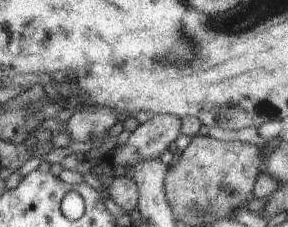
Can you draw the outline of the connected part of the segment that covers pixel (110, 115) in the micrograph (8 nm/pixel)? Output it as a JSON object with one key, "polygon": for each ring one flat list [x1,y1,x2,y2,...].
{"polygon":[[97,107,94,111,75,111,65,122,64,133,71,142,87,142,117,122,112,109]]}

